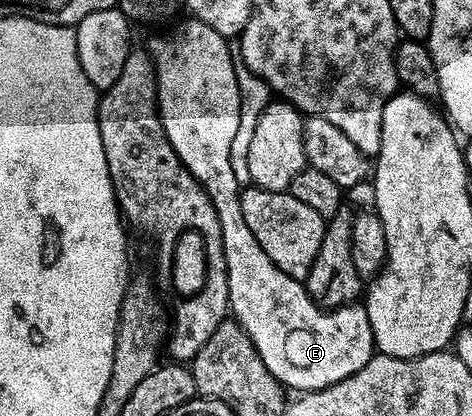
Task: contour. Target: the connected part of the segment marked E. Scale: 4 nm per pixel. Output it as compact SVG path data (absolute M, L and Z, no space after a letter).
M186 18L179 28L151 42L148 55L154 62L154 79L158 82L158 117L162 119L168 142L172 142L172 150L176 150L180 162L190 171L192 178L200 182L216 210L228 274L229 311L233 319L246 331L258 357L279 384L287 389L299 388L297 391L302 394L315 392L356 374L356 370L360 370L376 355L372 326L368 322L365 307L343 306L329 310L318 307L306 292L305 283L292 279L284 274L284 270L276 267L272 258L260 250L260 242L256 242L252 230L248 230L248 222L244 222L242 192L229 161L231 143L239 127L241 114L240 92L234 69L236 56L230 53L226 44L229 44L227 37L216 34L212 26L204 26L204 22L193 18Z

